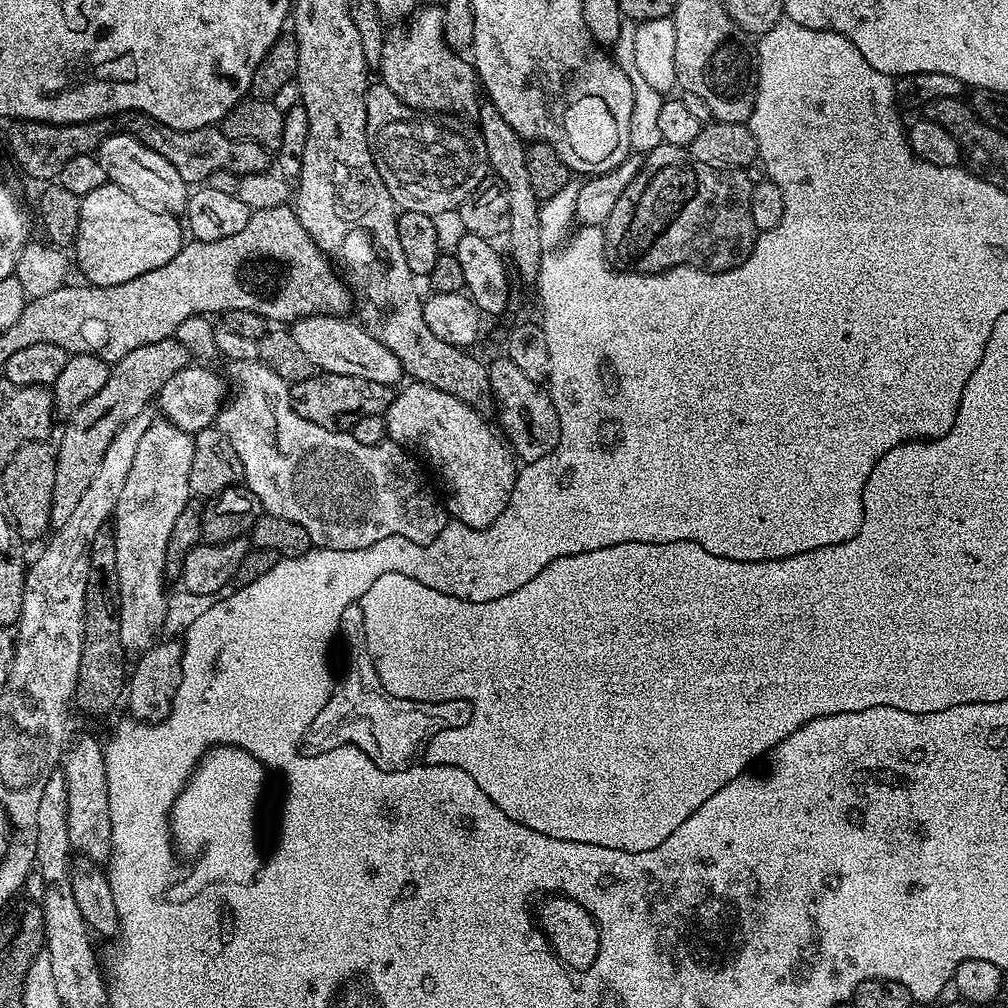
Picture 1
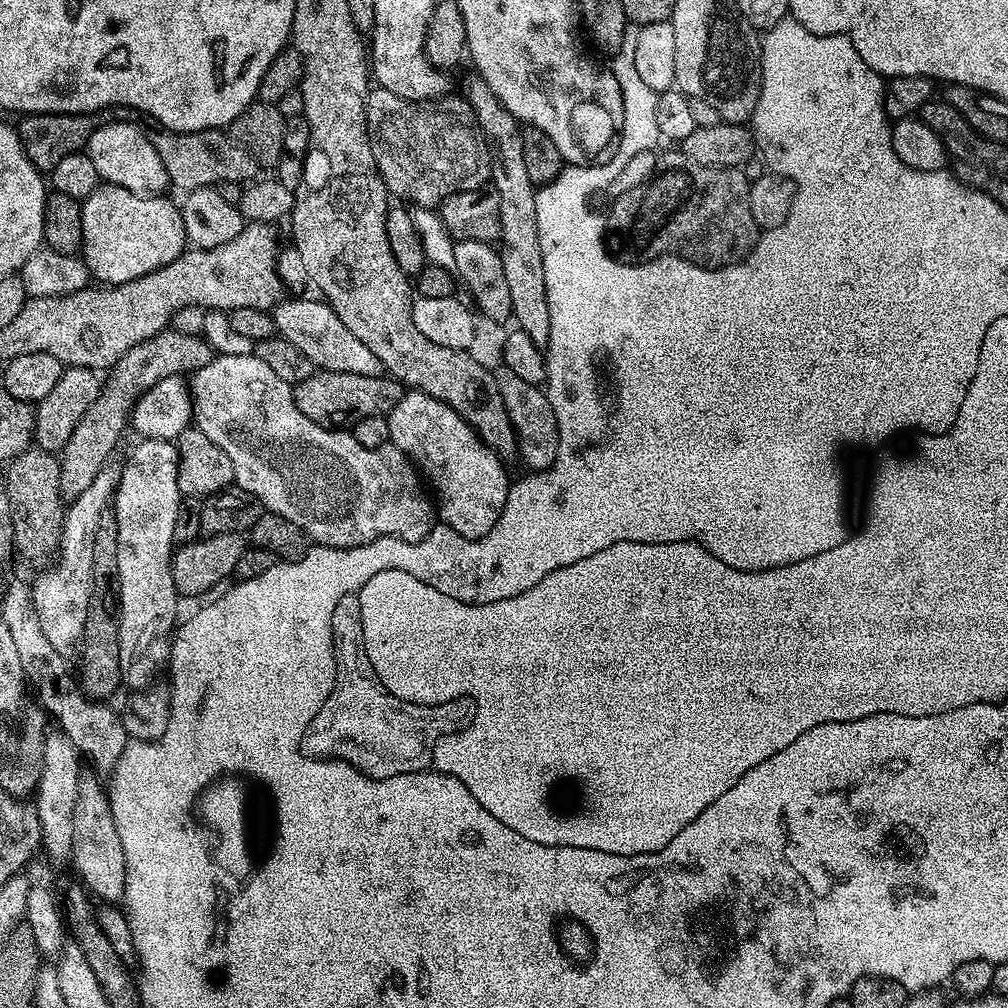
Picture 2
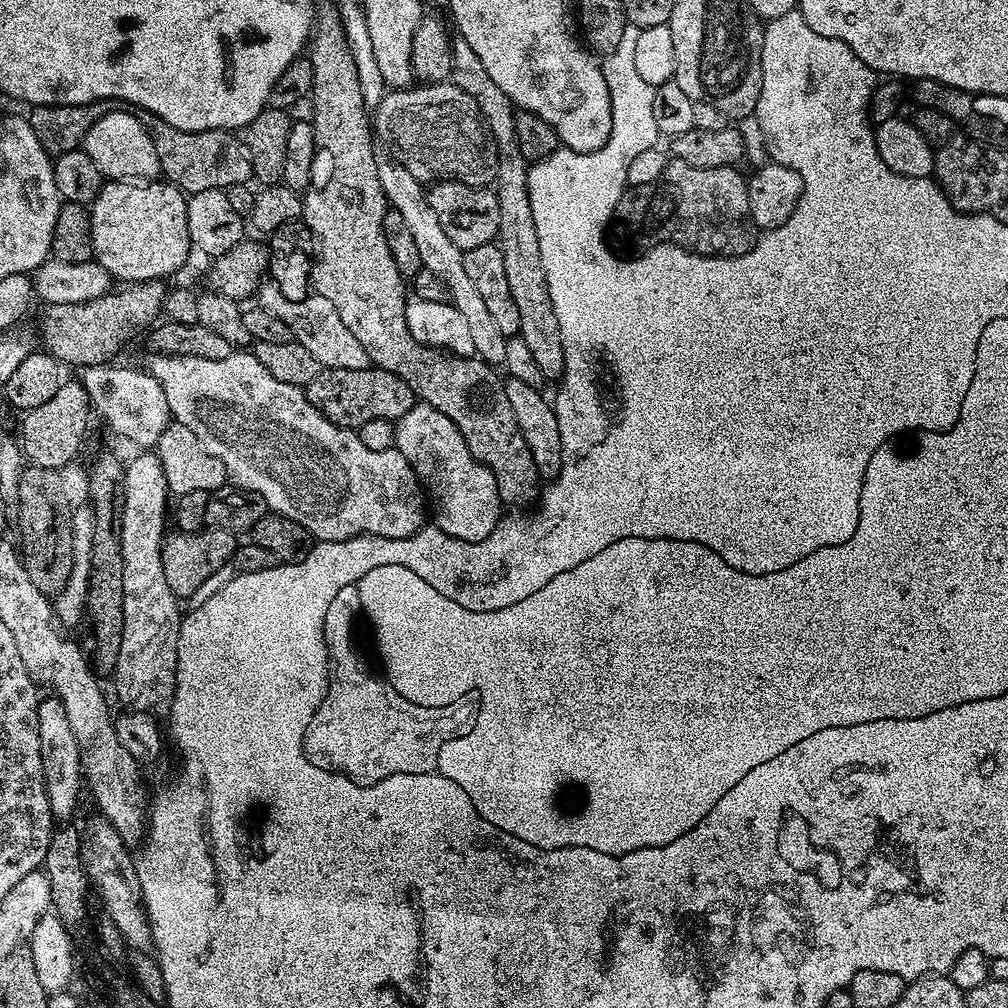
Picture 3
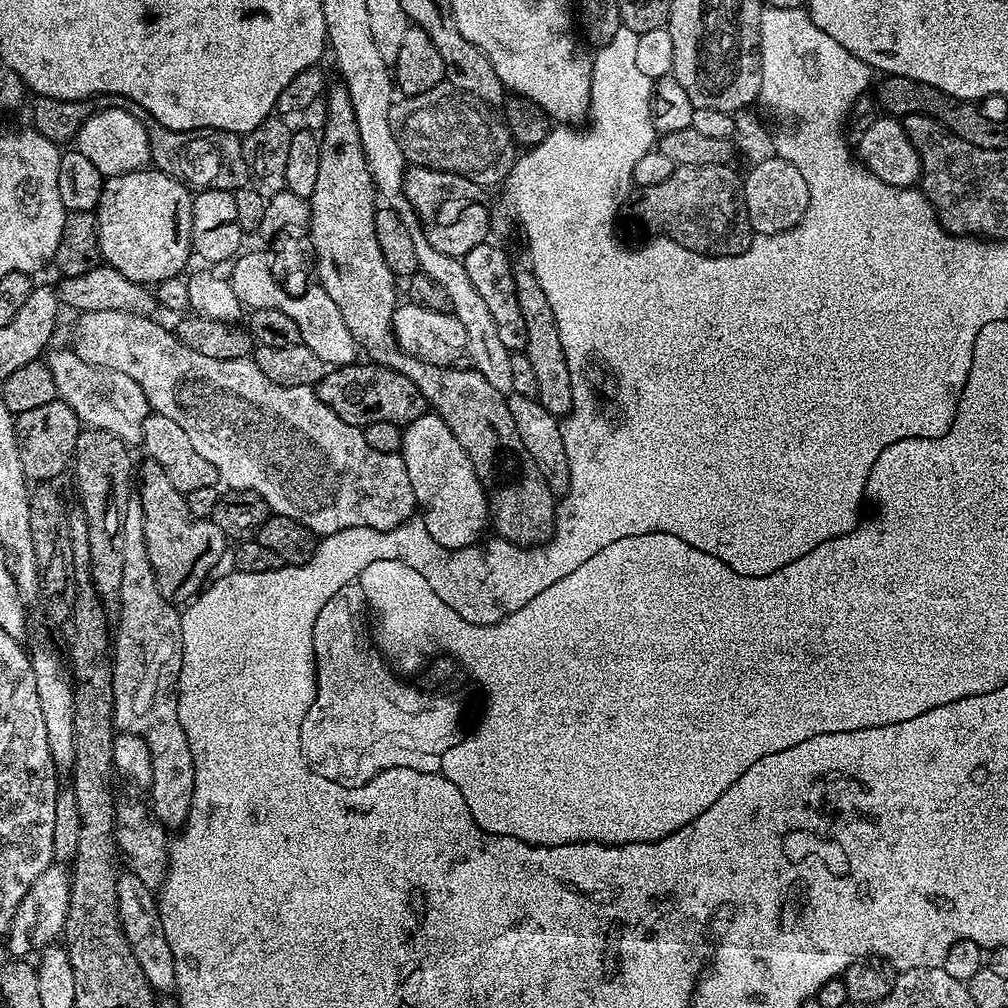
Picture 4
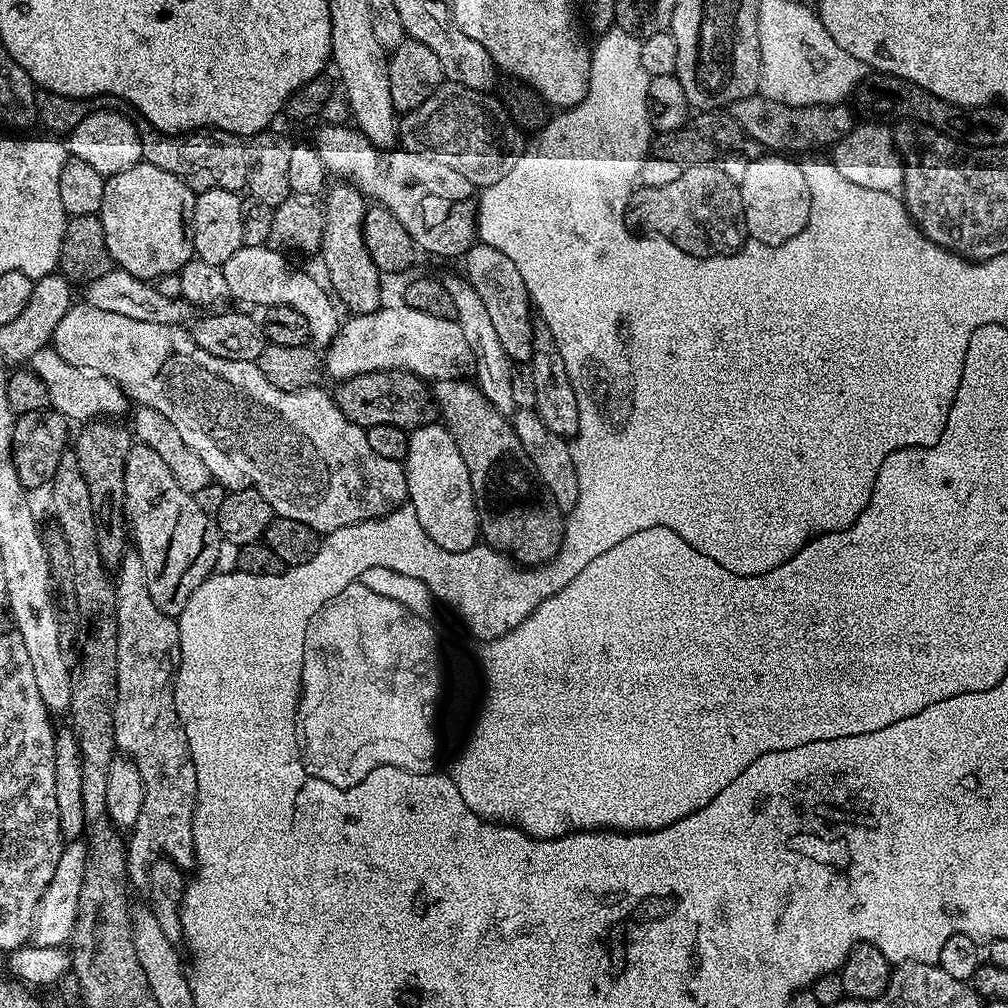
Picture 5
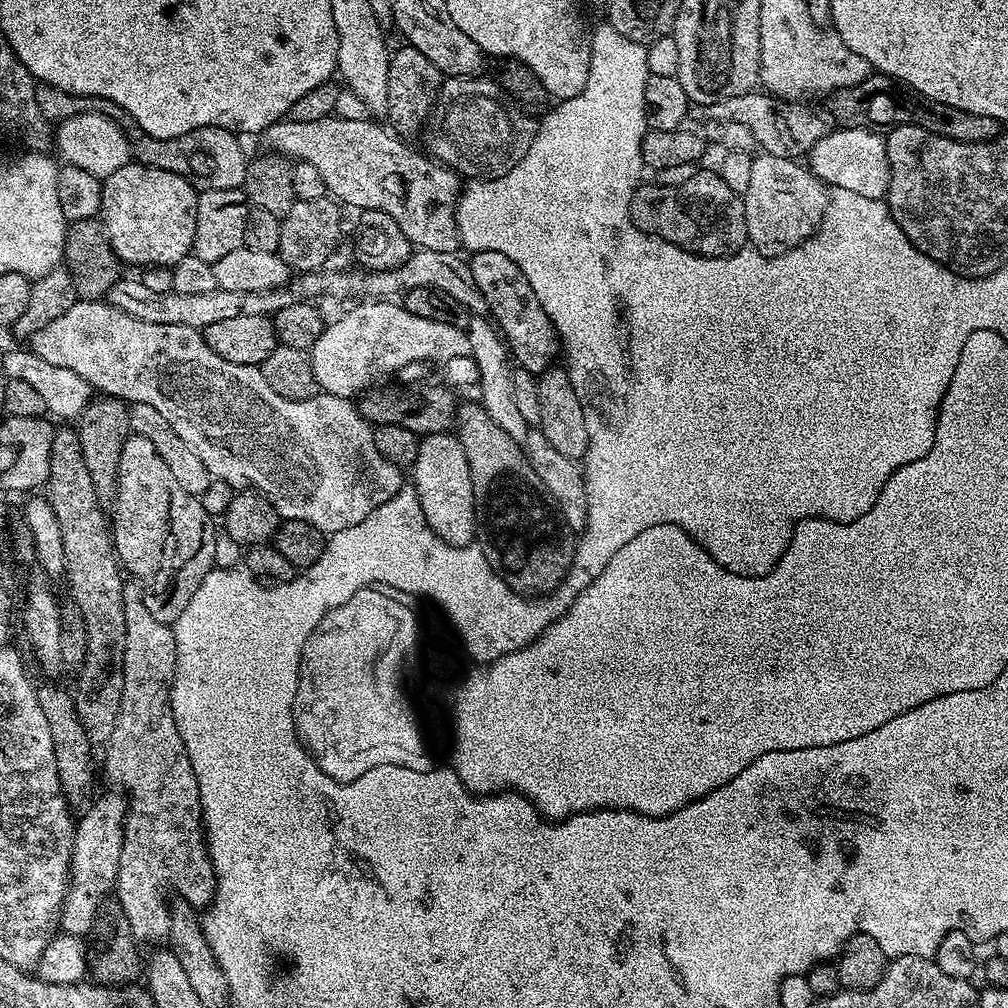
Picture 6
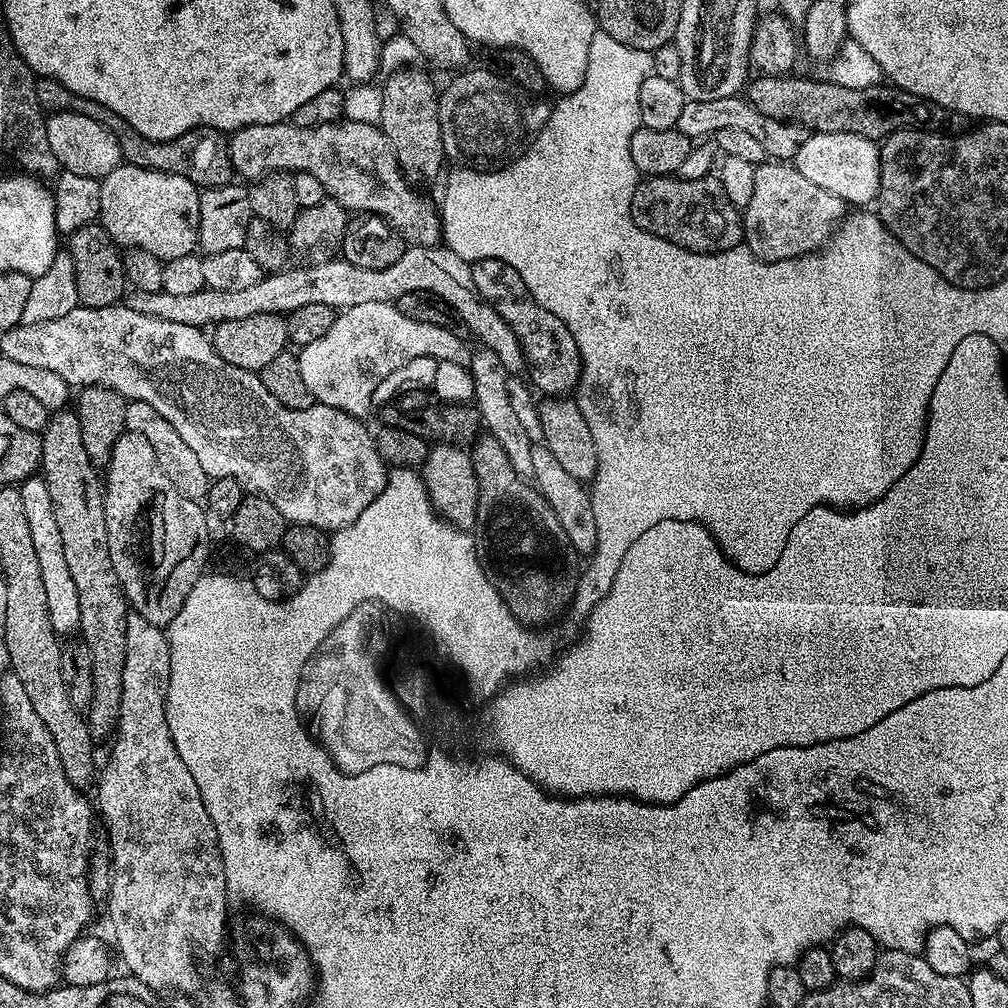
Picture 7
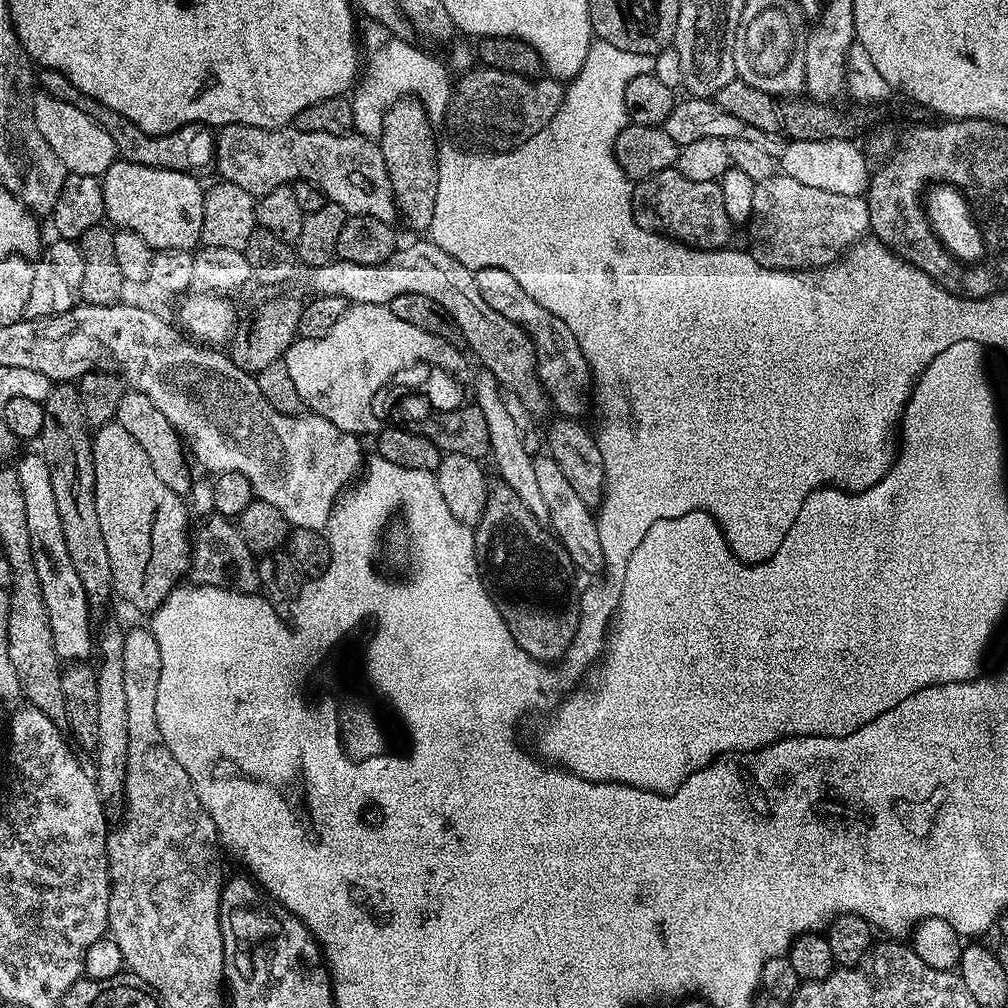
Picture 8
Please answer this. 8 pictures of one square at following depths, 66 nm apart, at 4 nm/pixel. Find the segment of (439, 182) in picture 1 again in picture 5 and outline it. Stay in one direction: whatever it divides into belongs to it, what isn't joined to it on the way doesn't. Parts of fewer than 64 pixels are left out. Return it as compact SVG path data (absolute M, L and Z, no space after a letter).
M451 82L441 84L434 94L430 94L430 98L426 98L426 102L422 102L422 106L403 113L398 124L398 140L407 151L422 154L434 162L442 162L442 166L450 166L450 170L458 170L462 178L480 190L489 188L514 170L514 162L518 162L526 147L524 136L525 133L512 121L511 114L504 109L504 101L499 95L470 90Z

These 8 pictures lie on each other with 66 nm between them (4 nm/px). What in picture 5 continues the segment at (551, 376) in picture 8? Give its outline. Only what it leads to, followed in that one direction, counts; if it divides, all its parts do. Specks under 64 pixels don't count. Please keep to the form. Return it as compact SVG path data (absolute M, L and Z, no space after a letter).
M479 242L473 244L471 250L463 256L462 264L462 272L468 285L474 290L474 294L478 294L478 298L482 298L486 311L490 313L494 330L502 342L502 350L506 350L506 354L514 362L531 361L535 352L537 325L532 324L534 305L526 290L526 282L522 282L522 270L518 270L518 266L514 266L514 262L506 258L502 250Z

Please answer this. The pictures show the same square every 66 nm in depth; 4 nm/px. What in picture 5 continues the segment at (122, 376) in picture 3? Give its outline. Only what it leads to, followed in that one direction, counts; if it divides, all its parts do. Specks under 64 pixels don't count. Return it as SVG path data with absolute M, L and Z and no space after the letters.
M51 346L38 350L29 361L28 366L31 371L36 372L42 378L48 390L51 407L59 410L71 421L86 422L100 417L118 418L127 410L128 404L130 405L126 391L112 379L66 362Z

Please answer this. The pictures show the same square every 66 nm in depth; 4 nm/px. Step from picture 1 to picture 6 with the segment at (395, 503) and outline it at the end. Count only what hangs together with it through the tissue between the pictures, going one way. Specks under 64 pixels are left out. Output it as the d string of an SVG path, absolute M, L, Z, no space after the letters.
M77 299L76 304L70 306L70 310L66 310L66 314L62 314L62 318L54 318L54 322L50 322L50 326L42 326L42 330L38 330L32 335L30 349L43 361L50 362L51 365L63 366L74 371L79 378L84 379L86 383L92 385L93 389L99 390L103 395L117 396L118 399L129 405L154 406L154 410L158 410L158 414L162 414L162 418L166 418L166 422L174 430L174 434L178 434L178 438L182 438L182 442L189 444L198 454L198 458L202 458L206 470L212 477L225 480L234 490L252 489L260 492L276 507L276 513L284 520L310 522L310 526L322 530L325 534L346 532L348 528L362 522L362 518L366 518L366 514L378 510L378 506L386 503L402 487L401 469L386 462L386 458L382 458L382 454L378 454L378 446L374 446L373 425L362 418L359 407L351 399L343 396L331 396L330 393L321 391L317 391L316 395L309 400L282 398L282 394L274 394L274 390L270 390L270 385L266 383L266 378L260 373L257 365L226 362L218 354L214 354L214 350L210 350L206 346L203 335L190 326L162 326L158 322L142 322L142 318L134 318L104 300Z

